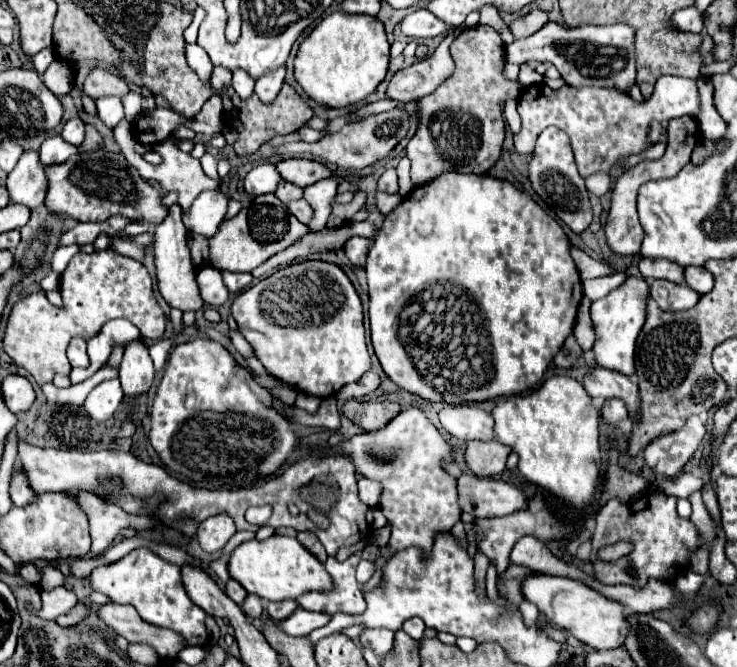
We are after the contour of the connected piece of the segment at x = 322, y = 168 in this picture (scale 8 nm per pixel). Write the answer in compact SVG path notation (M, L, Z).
M284 159L276 163L276 169L284 181L290 181L298 187L308 187L320 179L332 177L332 171L324 163L310 159Z

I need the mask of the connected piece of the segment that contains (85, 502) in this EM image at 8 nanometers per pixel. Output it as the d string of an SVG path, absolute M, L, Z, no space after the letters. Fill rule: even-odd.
M86 491L78 495L78 501L80 501L80 507L88 513L90 535L92 535L92 555L104 553L124 527L134 527L138 531L152 529L152 515L150 517L128 515L120 507L106 505L96 495Z

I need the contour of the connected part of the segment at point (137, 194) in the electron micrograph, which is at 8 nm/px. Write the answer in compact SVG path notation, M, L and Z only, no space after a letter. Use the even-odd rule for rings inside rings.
M104 149L90 151L90 153L76 153L62 165L46 167L46 173L50 179L46 207L54 213L66 213L78 221L106 221L112 215L124 215L124 217L132 217L132 219L140 219L140 221L150 221L156 225L168 213L168 209L160 205L158 189L152 187L150 183L146 183L132 167L128 167L126 159L118 153L108 153Z

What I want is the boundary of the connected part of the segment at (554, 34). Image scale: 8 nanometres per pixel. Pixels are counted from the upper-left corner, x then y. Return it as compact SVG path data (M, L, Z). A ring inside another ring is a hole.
M546 23L538 33L518 39L506 47L508 63L532 63L548 61L552 63L570 87L606 87L628 95L630 87L636 83L636 53L634 53L634 29L626 23L614 25L582 25L576 29L566 29L558 23Z

